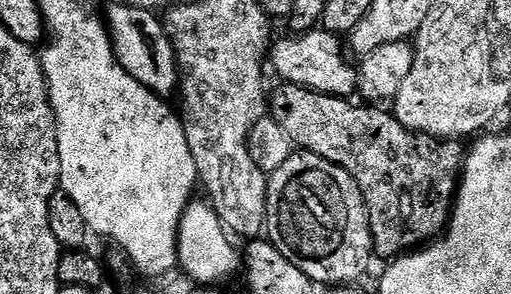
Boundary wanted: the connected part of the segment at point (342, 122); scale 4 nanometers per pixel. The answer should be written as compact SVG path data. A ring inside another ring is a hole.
M282 83L278 85L275 91L268 99L268 115L279 123L280 128L291 139L295 148L303 151L311 151L320 157L324 157L328 161L335 163L340 169L344 169L356 181L356 185L360 189L360 193L364 197L364 205L368 213L368 221L370 222L370 232L372 233L372 241L374 242L375 256L380 260L393 261L400 255L407 254L441 236L445 232L446 224L450 221L450 212L454 206L454 201L458 193L458 181L462 177L462 164L464 162L464 147L458 141L443 141L433 139L431 135L417 135L415 132L409 131L404 125L400 125L400 121L389 110L381 111L382 107L378 105L362 105L357 107L356 104L350 103L349 98L339 97L337 95L325 95L319 91L313 91L307 87L301 87L295 83Z

